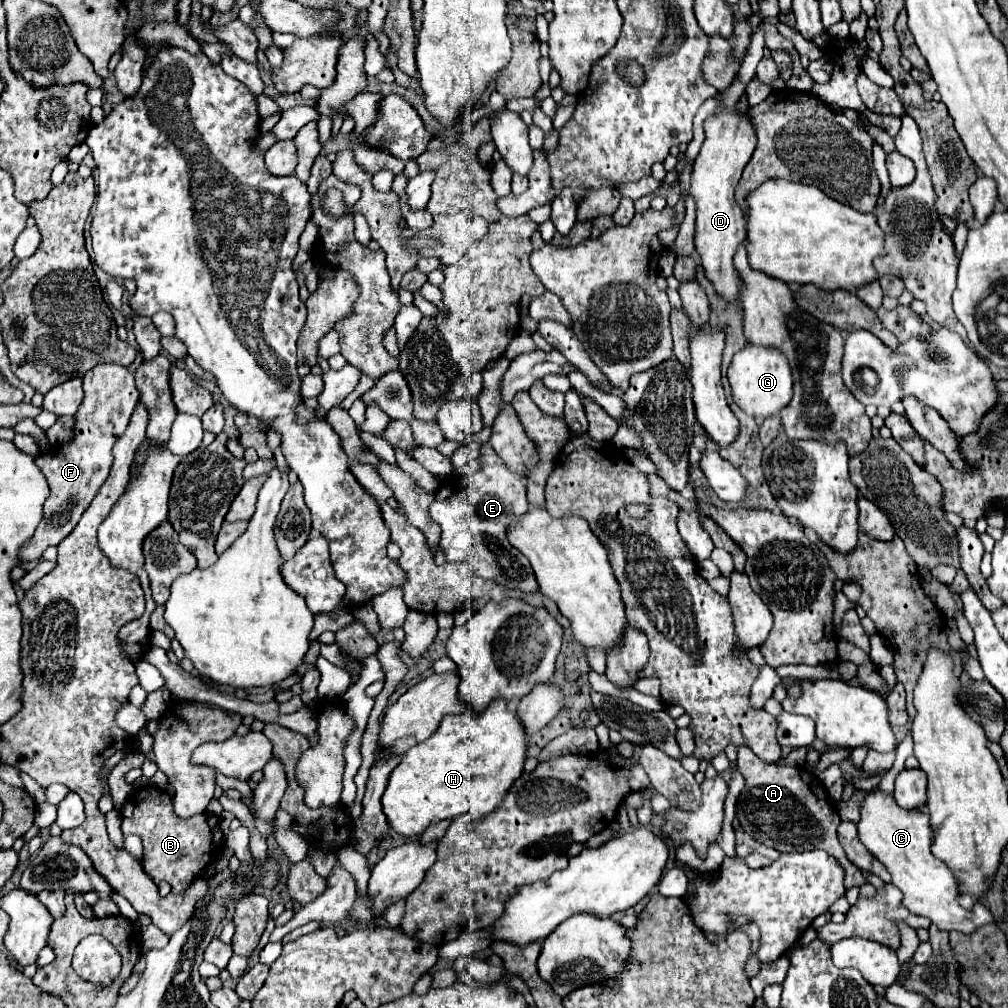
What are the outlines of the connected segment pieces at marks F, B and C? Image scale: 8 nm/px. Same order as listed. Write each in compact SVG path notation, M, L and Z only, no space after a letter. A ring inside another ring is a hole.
M106 363L94 367L92 371L88 371L88 375L82 377L82 387L84 387L84 399L78 413L74 415L76 421L74 421L72 439L64 445L58 445L52 453L40 453L34 457L36 465L50 483L50 495L44 501L42 521L36 533L28 543L20 547L22 563L40 559L40 555L48 547L58 545L74 531L82 513L88 509L90 501L98 493L100 485L108 479L114 461L112 447L118 441L118 437L126 431L130 417L140 403L140 391L134 383L134 375L122 365Z
M140 787L128 797L126 807L122 807L122 831L136 833L142 839L142 867L146 875L150 875L154 883L168 881L172 893L184 891L184 887L212 863L220 847L220 829L218 823L212 823L210 827L210 815L202 813L192 819L176 819L176 815L172 815L172 799L158 787Z
M874 787L860 803L860 821L856 823L856 827L858 839L888 869L888 873L892 875L892 885L896 885L904 893L902 903L908 911L928 917L942 931L972 933L976 931L976 927L994 921L986 905L978 903L972 911L968 911L958 903L956 877L952 875L952 871L948 871L946 863L936 859L930 851L932 827L928 823L926 811L906 811L896 805L894 795L882 793L878 787Z

